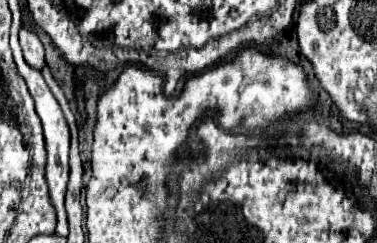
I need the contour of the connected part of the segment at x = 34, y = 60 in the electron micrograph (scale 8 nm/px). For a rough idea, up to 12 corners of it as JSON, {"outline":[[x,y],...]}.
{"outline":[[20,29],[26,63],[42,69],[44,47],[34,31]]}

